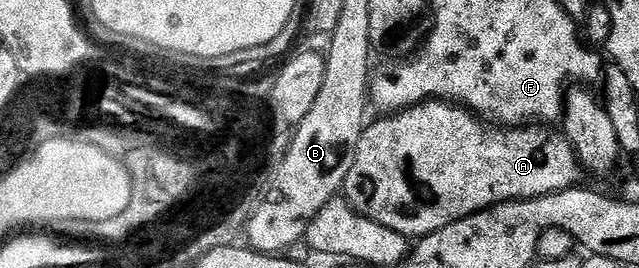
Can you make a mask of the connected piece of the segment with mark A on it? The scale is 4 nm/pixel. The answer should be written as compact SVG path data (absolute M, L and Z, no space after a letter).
M442 100L420 102L417 106L410 106L407 110L400 110L398 114L383 116L378 120L380 122L373 123L374 121L372 121L364 129L361 140L357 144L353 168L349 168L349 176L345 176L341 194L358 214L381 224L385 228L389 228L393 232L402 234L408 240L423 239L427 234L435 233L439 229L445 228L446 225L453 224L454 221L465 220L466 217L473 216L477 212L487 210L491 206L496 206L502 202L521 202L525 198L536 198L553 192L570 190L572 186L580 185L581 182L581 179L579 179L581 167L579 158L575 155L575 147L571 145L566 134L558 129L548 128L543 124L500 128L494 124L488 124L484 119L472 114L470 110L458 104Z

